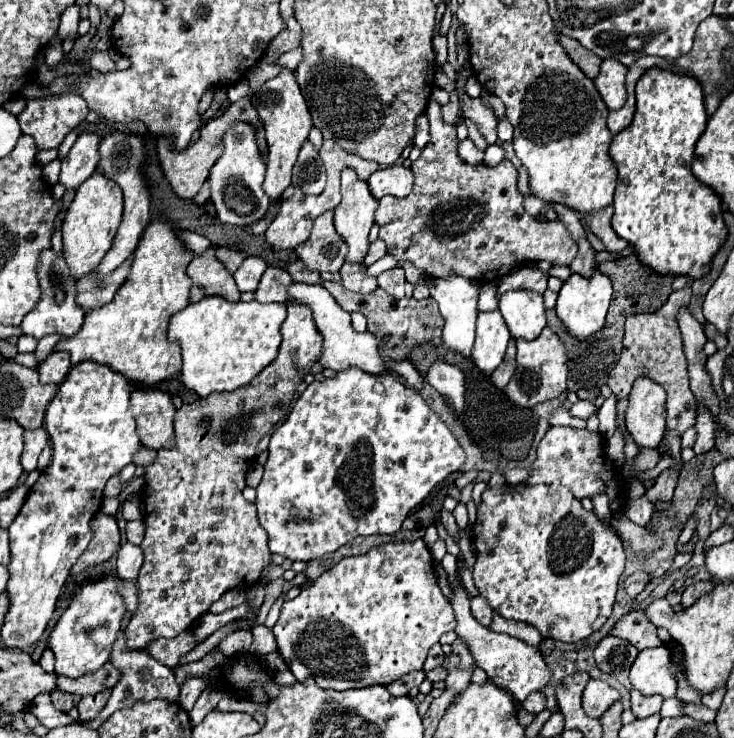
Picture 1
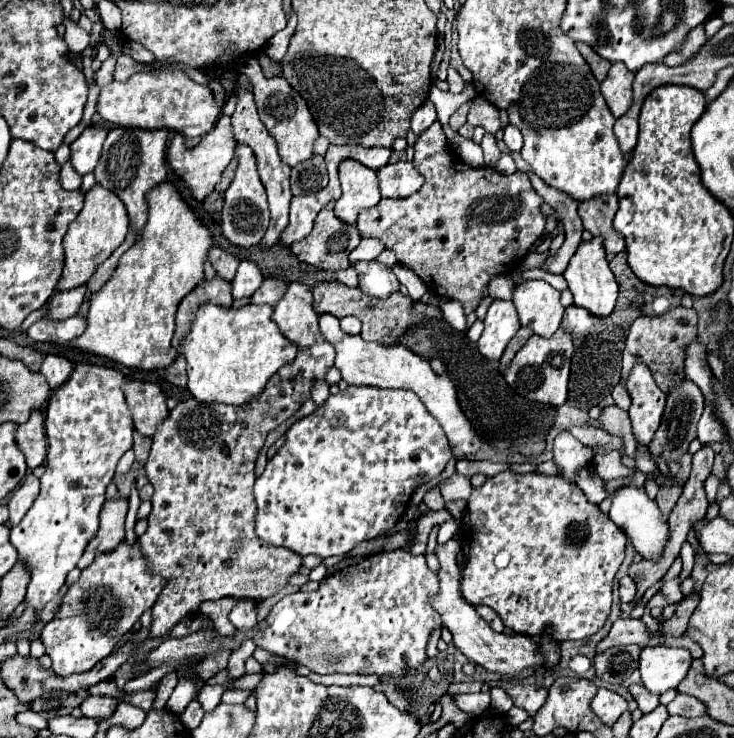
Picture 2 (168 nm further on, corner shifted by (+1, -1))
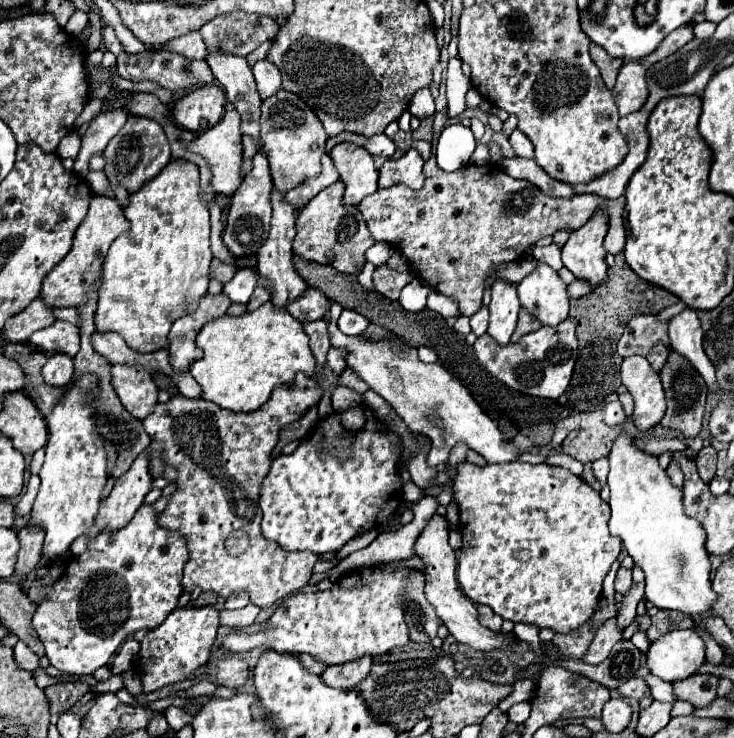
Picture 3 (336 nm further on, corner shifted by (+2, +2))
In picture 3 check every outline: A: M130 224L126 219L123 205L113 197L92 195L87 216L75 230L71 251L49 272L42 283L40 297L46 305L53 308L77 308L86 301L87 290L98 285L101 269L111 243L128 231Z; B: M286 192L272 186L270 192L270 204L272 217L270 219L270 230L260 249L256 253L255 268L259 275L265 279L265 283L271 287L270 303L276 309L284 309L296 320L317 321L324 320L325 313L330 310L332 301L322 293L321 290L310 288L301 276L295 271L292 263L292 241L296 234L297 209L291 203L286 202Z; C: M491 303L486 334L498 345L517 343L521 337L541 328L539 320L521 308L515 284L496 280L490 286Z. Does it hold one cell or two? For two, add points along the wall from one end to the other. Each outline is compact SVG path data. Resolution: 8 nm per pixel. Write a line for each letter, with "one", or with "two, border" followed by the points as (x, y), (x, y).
A: one
B: two, border (309, 288), (293, 300), (286, 307), (287, 309)
C: two, border (521, 308), (517, 313), (517, 322), (510, 341)

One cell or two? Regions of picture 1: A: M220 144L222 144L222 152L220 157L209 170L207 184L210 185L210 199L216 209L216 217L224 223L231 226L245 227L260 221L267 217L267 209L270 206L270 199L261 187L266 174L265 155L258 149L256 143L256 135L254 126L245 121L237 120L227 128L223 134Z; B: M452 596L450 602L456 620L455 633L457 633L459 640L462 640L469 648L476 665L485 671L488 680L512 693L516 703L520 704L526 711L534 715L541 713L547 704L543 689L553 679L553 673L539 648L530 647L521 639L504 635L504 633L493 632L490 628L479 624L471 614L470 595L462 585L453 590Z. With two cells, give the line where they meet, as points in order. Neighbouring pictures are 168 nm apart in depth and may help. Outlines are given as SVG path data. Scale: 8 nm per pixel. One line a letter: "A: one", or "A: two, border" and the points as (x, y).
A: one
B: two, border (542, 692), (533, 691), (520, 704)

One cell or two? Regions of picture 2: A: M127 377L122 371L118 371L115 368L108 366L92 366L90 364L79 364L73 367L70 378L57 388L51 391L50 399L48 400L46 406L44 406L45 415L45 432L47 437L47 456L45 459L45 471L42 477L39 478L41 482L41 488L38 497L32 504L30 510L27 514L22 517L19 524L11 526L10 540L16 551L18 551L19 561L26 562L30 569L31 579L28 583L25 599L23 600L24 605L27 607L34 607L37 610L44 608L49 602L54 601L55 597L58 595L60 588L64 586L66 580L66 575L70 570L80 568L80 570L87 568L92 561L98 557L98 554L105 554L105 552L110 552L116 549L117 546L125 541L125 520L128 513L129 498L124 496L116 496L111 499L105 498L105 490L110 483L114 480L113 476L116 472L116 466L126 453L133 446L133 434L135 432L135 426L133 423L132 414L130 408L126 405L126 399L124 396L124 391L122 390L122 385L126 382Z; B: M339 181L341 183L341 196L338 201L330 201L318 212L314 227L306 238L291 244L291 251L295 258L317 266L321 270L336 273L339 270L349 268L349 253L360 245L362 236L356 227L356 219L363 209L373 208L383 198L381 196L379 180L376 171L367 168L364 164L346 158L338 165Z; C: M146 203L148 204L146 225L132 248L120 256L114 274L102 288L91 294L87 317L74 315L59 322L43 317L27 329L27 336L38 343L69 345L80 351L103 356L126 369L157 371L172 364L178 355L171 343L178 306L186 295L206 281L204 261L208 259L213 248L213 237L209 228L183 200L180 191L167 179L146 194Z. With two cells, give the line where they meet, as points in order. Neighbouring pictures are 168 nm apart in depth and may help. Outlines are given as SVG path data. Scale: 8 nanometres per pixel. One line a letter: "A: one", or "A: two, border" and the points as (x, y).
A: two, border (106, 499), (101, 505), (97, 531), (87, 542), (77, 561), (77, 565)
B: two, border (335, 201), (333, 211), (336, 215), (344, 221), (355, 225)
C: two, border (85, 317), (85, 328), (70, 345)

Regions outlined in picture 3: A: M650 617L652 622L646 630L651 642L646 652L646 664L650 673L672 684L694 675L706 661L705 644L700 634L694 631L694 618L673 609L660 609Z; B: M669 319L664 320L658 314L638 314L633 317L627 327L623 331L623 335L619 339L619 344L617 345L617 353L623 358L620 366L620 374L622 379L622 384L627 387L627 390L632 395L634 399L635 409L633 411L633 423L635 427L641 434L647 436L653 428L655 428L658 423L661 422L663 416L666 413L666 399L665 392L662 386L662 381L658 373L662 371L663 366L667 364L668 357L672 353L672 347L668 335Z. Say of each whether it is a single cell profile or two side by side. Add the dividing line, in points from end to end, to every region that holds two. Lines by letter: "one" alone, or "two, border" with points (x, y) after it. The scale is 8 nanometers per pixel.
A: two, border (693, 629), (677, 628), (662, 634), (651, 642)
B: two, border (623, 358), (631, 354), (640, 354), (657, 373)

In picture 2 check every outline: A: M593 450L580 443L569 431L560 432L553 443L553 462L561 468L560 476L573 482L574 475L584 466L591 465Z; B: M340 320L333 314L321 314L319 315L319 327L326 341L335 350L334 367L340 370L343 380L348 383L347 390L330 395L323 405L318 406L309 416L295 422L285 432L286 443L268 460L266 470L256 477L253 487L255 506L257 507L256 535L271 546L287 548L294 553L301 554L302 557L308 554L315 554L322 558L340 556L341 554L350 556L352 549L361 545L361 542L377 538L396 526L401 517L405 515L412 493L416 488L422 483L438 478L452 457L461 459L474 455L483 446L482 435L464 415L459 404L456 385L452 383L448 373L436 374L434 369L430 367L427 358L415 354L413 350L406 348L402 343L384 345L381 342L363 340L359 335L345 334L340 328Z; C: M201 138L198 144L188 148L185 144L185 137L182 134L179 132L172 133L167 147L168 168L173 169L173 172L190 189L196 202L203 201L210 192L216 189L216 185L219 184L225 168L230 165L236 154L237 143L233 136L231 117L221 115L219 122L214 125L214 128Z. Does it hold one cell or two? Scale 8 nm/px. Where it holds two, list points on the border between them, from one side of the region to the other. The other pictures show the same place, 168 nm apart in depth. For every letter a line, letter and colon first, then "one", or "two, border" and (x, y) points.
A: one
B: two, border (348, 385), (370, 385), (410, 390), (441, 426), (453, 456)
C: one

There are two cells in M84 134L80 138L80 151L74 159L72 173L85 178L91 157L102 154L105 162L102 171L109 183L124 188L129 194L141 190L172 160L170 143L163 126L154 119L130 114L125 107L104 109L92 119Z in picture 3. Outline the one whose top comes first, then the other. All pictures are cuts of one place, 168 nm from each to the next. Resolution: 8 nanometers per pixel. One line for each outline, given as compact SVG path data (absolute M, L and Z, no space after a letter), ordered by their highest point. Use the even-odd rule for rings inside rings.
M125 107L104 109L101 114L92 119L91 125L85 135L80 138L80 151L74 159L72 173L78 177L87 176L89 172L89 160L105 151L107 144L117 132L125 125L130 112Z
M129 114L125 125L117 132L117 135L109 141L105 151L104 171L110 184L124 188L129 194L141 190L145 183L152 181L172 160L170 143L161 126L154 119L144 116Z

